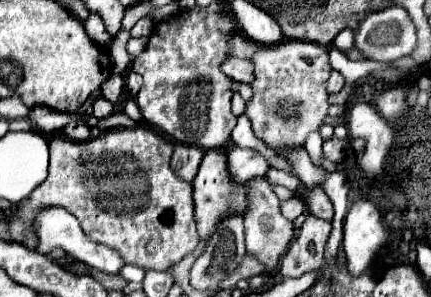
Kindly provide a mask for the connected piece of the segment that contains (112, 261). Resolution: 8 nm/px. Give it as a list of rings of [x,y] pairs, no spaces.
[[[60,206],[38,210],[38,214],[34,216],[34,222],[32,222],[32,228],[34,228],[34,234],[38,236],[38,248],[36,248],[36,250],[38,250],[40,254],[44,254],[44,256],[50,256],[52,250],[62,248],[62,250],[66,250],[72,258],[76,258],[76,260],[88,264],[90,268],[96,268],[96,270],[102,270],[102,272],[108,272],[108,274],[116,274],[116,272],[124,266],[124,262],[122,262],[122,258],[118,256],[116,250],[88,240],[86,234],[82,232],[78,220],[76,220],[70,212],[66,212],[64,208],[60,208]]]

